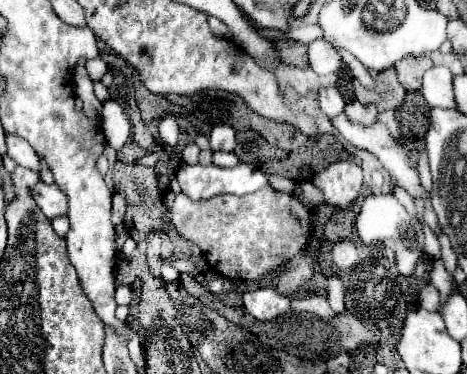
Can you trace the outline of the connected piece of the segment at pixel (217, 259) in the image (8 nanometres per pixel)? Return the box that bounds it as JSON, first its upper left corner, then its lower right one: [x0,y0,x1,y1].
[165,186,315,294]

